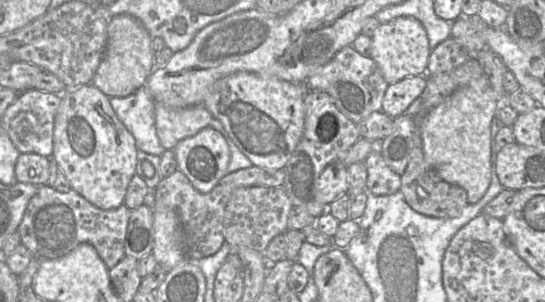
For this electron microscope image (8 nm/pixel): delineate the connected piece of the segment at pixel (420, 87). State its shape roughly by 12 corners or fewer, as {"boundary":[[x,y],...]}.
{"boundary":[[426,74],[388,85],[382,111],[402,115],[426,87]]}

